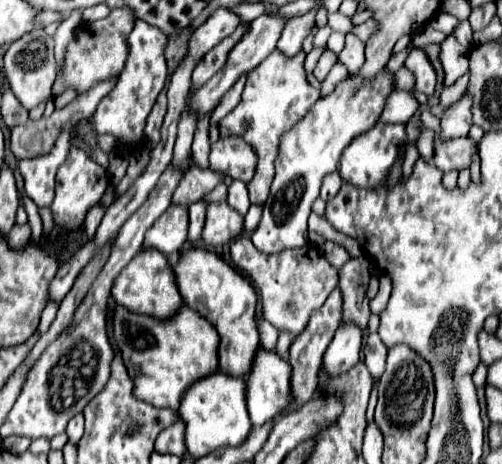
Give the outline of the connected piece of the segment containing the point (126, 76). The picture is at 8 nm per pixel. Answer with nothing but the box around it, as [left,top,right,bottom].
[79,19,167,149]

